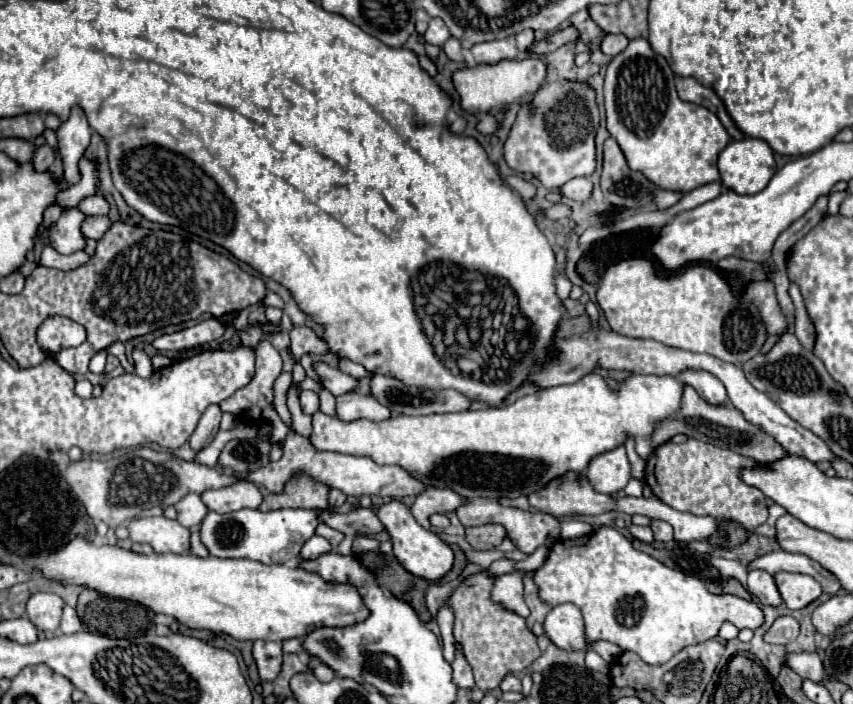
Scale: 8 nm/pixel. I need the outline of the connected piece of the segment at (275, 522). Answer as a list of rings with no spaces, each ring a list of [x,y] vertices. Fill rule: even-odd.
[[[237,510],[229,514],[209,512],[201,526],[201,540],[217,558],[249,558],[263,564],[293,562],[301,546],[315,534],[323,510]]]

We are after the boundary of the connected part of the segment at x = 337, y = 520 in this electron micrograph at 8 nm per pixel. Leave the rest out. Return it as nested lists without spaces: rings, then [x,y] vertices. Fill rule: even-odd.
[[[355,508],[351,510],[349,514],[333,514],[333,512],[323,512],[321,514],[321,520],[343,532],[345,534],[345,541],[338,545],[336,552],[340,555],[351,555],[349,548],[349,542],[353,540],[355,534],[361,534],[361,536],[375,536],[379,532],[385,530],[385,526],[381,524],[381,520],[377,518],[377,514],[371,510],[371,508]]]

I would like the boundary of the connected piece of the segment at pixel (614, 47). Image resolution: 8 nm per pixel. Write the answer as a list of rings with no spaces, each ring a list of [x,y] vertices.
[[[607,34],[605,40],[601,42],[601,50],[607,56],[617,56],[619,52],[623,52],[627,48],[629,40],[623,34]]]

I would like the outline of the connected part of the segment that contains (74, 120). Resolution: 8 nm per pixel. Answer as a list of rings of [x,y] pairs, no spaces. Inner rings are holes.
[[[73,108],[69,120],[65,120],[57,130],[59,150],[63,158],[63,178],[67,184],[77,184],[79,180],[79,160],[83,158],[89,142],[91,142],[91,128],[87,124],[85,112],[81,108]]]

